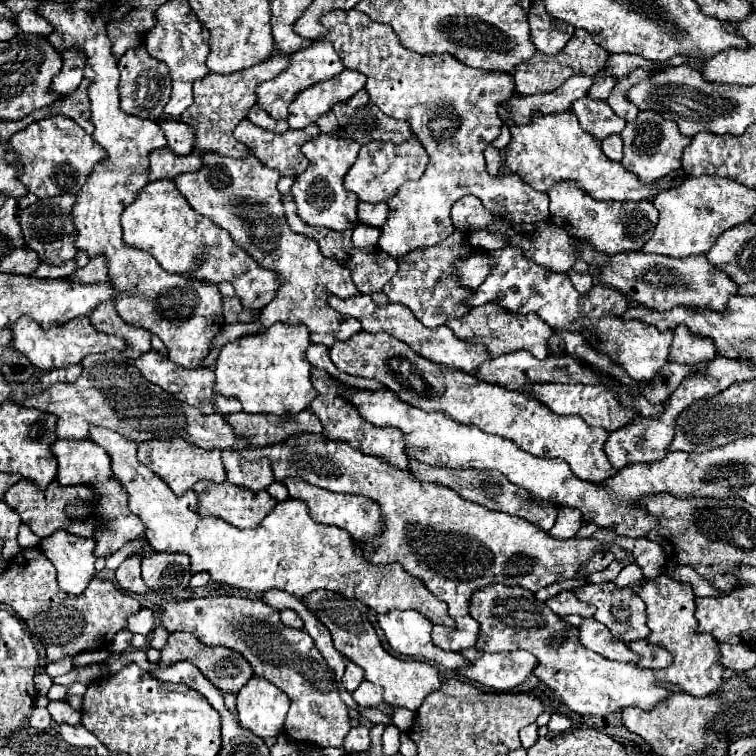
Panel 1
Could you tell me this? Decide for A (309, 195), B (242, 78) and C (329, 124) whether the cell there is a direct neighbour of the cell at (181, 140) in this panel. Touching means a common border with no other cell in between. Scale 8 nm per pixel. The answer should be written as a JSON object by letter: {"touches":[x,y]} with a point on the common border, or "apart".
{"A":"apart","B":{"touches":[190,126]},"C":"apart"}

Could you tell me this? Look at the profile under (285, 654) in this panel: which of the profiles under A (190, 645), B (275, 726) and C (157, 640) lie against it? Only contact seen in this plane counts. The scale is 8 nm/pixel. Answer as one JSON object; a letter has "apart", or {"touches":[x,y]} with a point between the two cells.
{"A":{"touches":[218,645]},"B":{"touches":[281,691]},"C":{"touches":[165,628]}}

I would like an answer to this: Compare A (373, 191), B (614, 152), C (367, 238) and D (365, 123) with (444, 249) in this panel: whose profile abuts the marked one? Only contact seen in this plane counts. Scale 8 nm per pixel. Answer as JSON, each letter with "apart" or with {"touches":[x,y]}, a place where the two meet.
{"A":"apart","B":"apart","C":"apart","D":"apart"}

